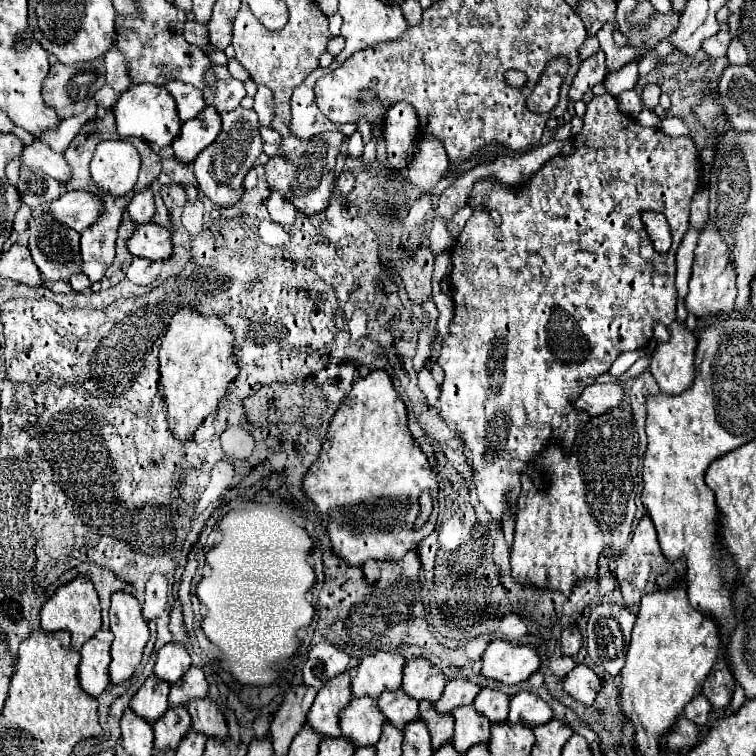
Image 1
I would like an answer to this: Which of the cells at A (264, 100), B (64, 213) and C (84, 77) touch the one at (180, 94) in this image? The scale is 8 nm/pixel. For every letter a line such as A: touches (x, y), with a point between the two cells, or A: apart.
A: apart
B: apart
C: apart

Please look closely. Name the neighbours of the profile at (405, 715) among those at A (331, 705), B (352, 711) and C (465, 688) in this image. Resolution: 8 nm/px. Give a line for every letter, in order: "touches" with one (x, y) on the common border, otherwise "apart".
A: apart
B: touches (380, 711)
C: apart

